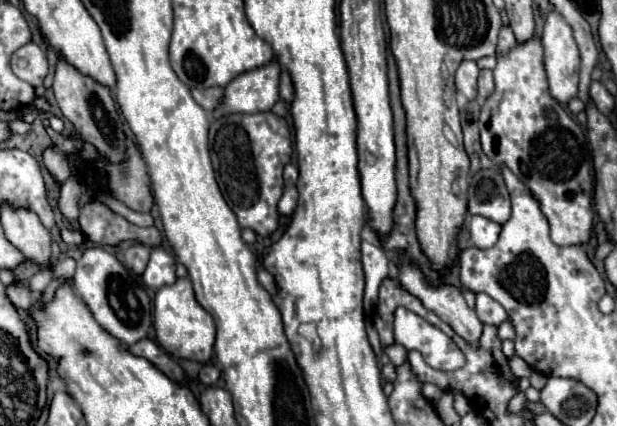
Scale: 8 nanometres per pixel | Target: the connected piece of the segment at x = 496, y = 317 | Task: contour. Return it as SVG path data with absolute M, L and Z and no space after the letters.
M477 293L475 313L477 313L479 321L481 323L487 323L487 325L501 325L507 319L505 309L495 299L491 299L485 293Z

